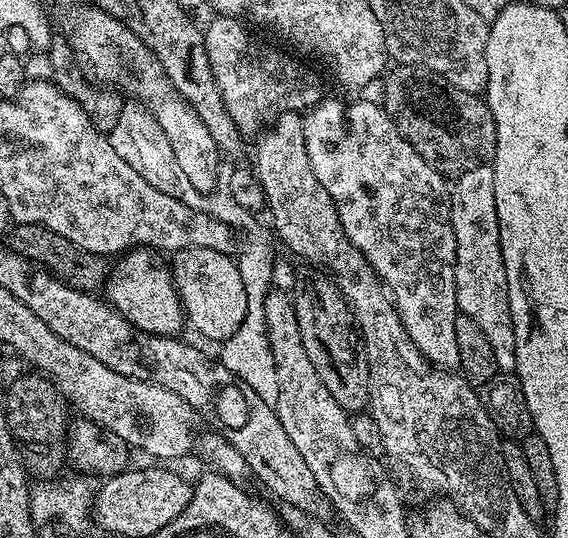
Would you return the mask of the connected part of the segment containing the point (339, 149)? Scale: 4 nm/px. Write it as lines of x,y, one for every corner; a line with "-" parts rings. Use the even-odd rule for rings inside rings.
324,99
304,117
307,118
301,122
301,128
309,167
313,175
317,175
317,183
325,187
331,202
335,204
343,234
389,290
407,338
432,365
458,366
455,320
459,314
459,304
455,286
455,240
448,178
425,163
417,151
413,151
413,147
383,110
382,104

